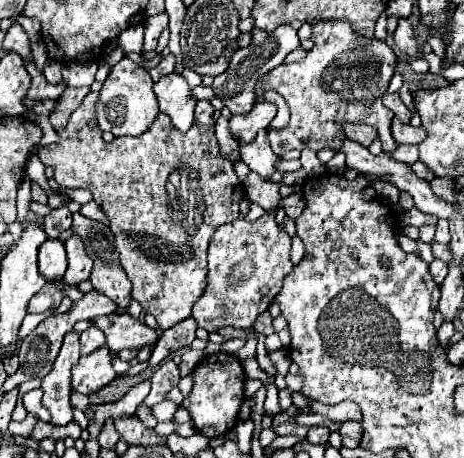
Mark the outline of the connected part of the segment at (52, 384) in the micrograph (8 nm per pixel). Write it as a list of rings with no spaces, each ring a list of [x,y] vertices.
[[[68,332],[52,370],[42,378],[42,390],[44,390],[42,406],[50,412],[52,424],[64,426],[72,422],[70,378],[72,378],[72,366],[78,362],[78,358],[80,358],[78,334]]]

